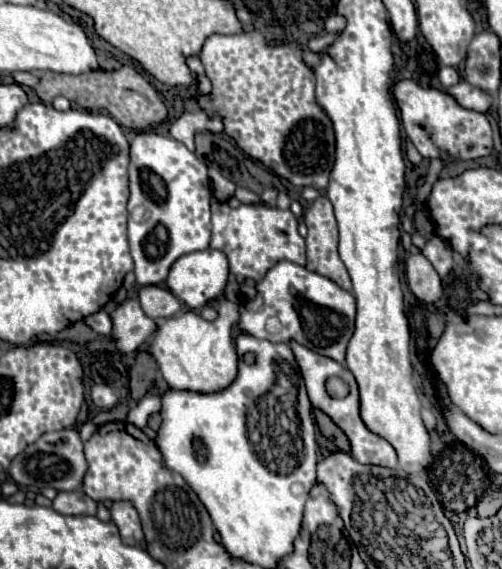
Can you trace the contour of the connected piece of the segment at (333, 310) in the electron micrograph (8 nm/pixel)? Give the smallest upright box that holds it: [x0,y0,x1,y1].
[238,260,356,364]

